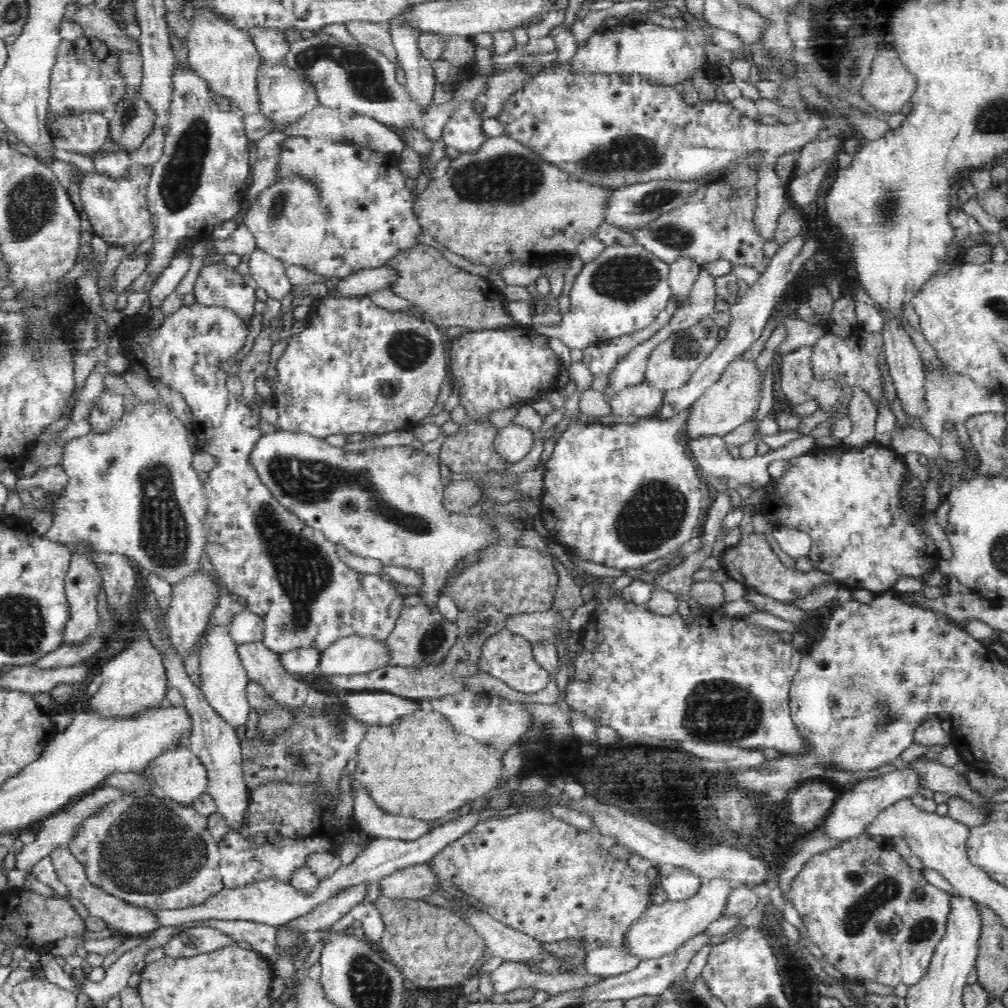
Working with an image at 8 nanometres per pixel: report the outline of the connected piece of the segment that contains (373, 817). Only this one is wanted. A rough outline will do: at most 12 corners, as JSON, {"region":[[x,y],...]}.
{"region":[[356,781],[352,821],[376,838],[416,840],[431,820],[388,814]]}

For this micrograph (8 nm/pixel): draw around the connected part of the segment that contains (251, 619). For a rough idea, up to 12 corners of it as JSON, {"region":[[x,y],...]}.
{"region":[[238,611],[227,626],[237,644],[262,642],[264,619]]}

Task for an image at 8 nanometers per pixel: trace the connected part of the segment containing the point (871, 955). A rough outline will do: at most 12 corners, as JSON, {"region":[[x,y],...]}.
{"region":[[883,836],[810,856],[784,896],[847,981],[914,986],[950,893]]}

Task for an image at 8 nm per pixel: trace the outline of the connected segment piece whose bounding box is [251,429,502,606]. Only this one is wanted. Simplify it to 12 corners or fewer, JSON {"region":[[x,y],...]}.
{"region":[[264,434],[251,462],[280,505],[350,554],[450,570],[496,546],[444,507],[441,457]]}

